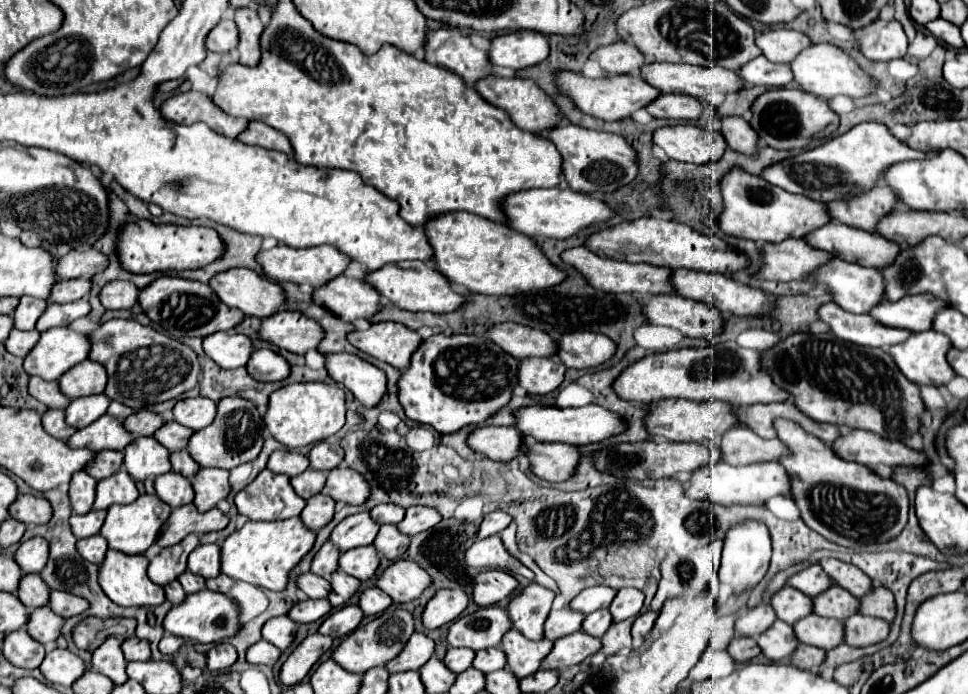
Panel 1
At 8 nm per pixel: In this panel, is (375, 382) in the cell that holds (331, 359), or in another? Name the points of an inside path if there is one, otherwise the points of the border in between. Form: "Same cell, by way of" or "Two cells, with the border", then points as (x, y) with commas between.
Same cell, by way of (353, 369)

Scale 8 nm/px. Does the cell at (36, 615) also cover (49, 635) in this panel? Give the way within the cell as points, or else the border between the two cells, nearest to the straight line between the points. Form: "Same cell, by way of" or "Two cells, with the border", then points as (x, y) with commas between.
Same cell, by way of (41, 627)

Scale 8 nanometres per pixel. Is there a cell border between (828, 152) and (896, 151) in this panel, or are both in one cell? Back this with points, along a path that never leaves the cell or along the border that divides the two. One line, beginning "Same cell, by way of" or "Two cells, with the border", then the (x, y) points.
Same cell, by way of (839, 157)

